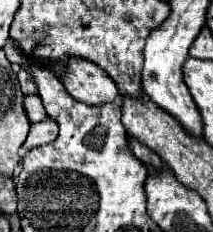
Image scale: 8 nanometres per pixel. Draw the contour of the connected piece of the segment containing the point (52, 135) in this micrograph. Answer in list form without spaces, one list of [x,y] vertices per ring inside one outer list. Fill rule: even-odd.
[[[45,118],[37,124],[31,124],[31,130],[29,130],[29,136],[23,144],[25,150],[31,150],[31,148],[37,148],[37,146],[43,146],[43,144],[49,144],[57,138],[57,124],[51,120],[51,118]]]

